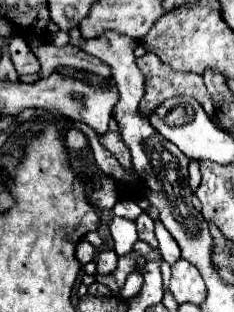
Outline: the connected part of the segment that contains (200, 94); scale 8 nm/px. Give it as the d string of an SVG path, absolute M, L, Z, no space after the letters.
M146 53L138 59L138 67L146 77L146 95L140 103L144 115L150 115L164 99L188 93L198 99L206 113L214 113L212 99L204 87L202 75L172 71L166 63L162 63L154 53Z

